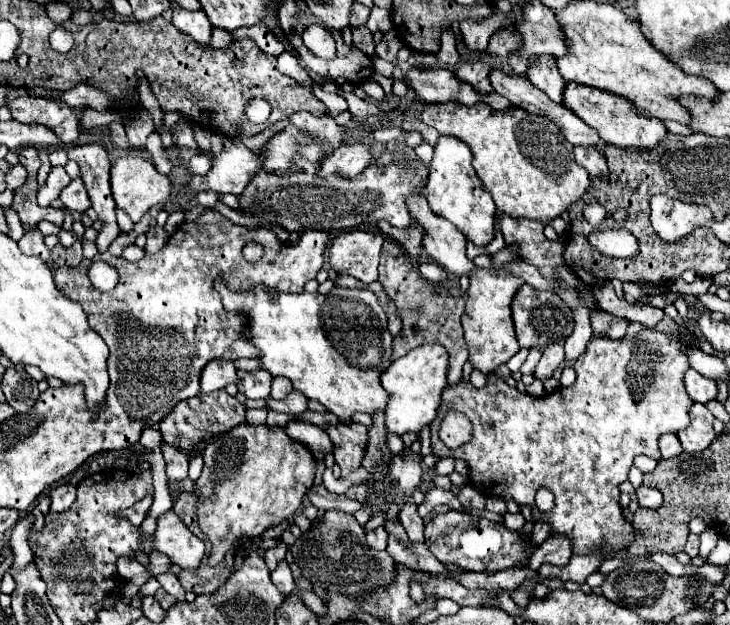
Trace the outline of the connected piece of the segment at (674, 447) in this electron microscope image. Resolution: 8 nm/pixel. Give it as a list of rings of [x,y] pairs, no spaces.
[[[671,433],[671,435],[661,435],[661,437],[659,437],[659,449],[661,449],[661,457],[663,457],[663,459],[675,457],[675,455],[679,455],[679,453],[683,451],[683,447],[681,447],[681,443],[679,443],[679,439],[677,439],[675,433]]]

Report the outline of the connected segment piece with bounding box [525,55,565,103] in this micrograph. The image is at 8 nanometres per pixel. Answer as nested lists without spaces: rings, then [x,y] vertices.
[[[535,55],[531,59],[531,67],[527,69],[527,79],[537,85],[541,91],[549,95],[551,101],[561,103],[563,101],[563,89],[565,89],[565,79],[559,75],[555,61],[547,59],[547,55]]]

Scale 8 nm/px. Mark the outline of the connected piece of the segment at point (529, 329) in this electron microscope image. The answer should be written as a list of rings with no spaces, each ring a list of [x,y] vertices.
[[[523,285],[515,299],[513,299],[513,321],[515,321],[515,331],[517,331],[517,341],[521,347],[547,347],[551,343],[565,343],[565,339],[573,331],[573,313],[571,309],[559,299],[559,295],[551,291],[539,291],[533,289],[531,285]]]

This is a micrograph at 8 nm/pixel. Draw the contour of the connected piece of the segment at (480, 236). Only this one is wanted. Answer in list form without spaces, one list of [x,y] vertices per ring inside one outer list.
[[[439,137],[433,161],[429,165],[429,179],[425,191],[427,191],[429,207],[435,215],[451,221],[465,235],[467,241],[471,241],[477,247],[483,247],[493,239],[497,207],[491,195],[481,189],[481,181],[473,171],[471,159],[473,155],[469,147],[463,145],[463,141],[455,137]]]

